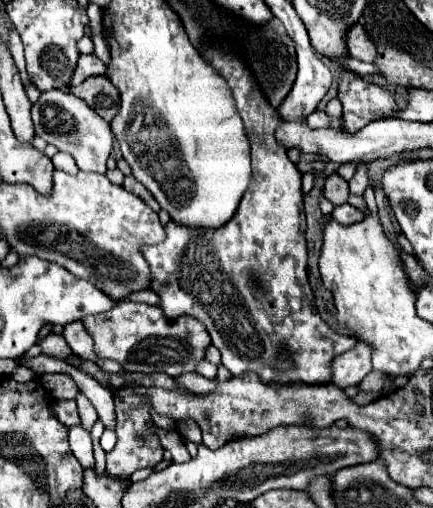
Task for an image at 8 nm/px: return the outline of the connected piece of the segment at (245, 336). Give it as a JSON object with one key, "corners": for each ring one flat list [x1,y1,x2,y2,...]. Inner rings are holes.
{"corners":[[207,42,205,48,201,50,201,54,205,56,205,60,207,60,209,64,213,64,213,66,225,76,227,84,231,86,233,98,235,98,235,102,237,102,237,108,239,108,239,114,241,114,241,118,243,118,245,131,250,141,250,154,251,158,253,158,253,178,251,178,251,184,249,184,249,188,247,188,245,194,243,194,243,198,241,198,237,211,233,214,233,218,231,218,227,224,223,224,221,228,189,228,189,226,177,224,175,220,169,220,169,224,165,226,165,232,167,232,165,242,155,244,155,246,143,246,143,256,145,256,145,260,149,262,151,274,153,274,151,290,155,290,155,292,161,296,161,304,159,304,159,306,163,308,163,312,167,314,167,318,175,320,175,318,179,318,181,314,189,314,189,316,199,318,199,320,205,324,207,332,209,332,211,338,213,338,213,346,217,346,219,352,221,352,221,364,223,364,233,376,239,376,239,374,243,374,243,372,253,370,253,372,259,374,259,378,263,380,263,384,291,384,291,382,295,382,295,384,297,384,297,382,299,382,299,384,301,384,301,382,303,382,303,384,329,384,329,382,331,382,331,362,333,362,333,358,335,358,337,354,343,354,343,352,347,352,349,348,353,348,353,346,357,344,357,340,355,340,353,336,343,336,343,334,337,334,335,330,331,330,331,328,327,326,327,322,319,316,317,308,315,308,315,294,313,294,313,290,311,290,309,276,307,276,307,240,305,240,305,210,303,210,301,172,299,172,297,166,289,160,285,146,281,146,281,144,275,140,275,130,277,130,277,126,279,126,283,120,281,120,277,108,273,108,271,102,265,98,265,94,259,92,261,88,259,88,259,84,255,82,253,72,249,70,249,64,245,62,245,58,243,58,231,44,227,44,227,42,223,42,223,44,219,44,219,42],[281,352,289,352,289,356,291,356,291,360,293,360,293,368,287,370,287,372,277,370,277,358,279,358]]}

